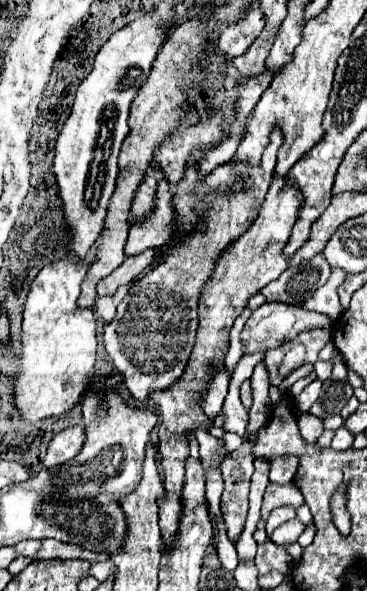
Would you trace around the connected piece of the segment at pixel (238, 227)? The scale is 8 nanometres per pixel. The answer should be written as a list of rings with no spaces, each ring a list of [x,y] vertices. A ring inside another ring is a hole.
[[[274,130],[270,138],[272,142],[262,154],[262,164],[254,168],[246,168],[242,164],[222,164],[206,176],[206,184],[210,188],[228,182],[232,174],[244,176],[244,190],[240,190],[236,196],[220,196],[210,208],[206,234],[192,234],[184,240],[178,240],[178,244],[172,246],[170,254],[160,266],[132,284],[130,292],[118,306],[116,318],[106,324],[106,352],[110,354],[110,358],[114,358],[116,370],[124,376],[124,384],[136,400],[148,400],[152,392],[168,390],[184,374],[198,328],[200,290],[208,282],[206,278],[210,278],[210,274],[214,272],[222,252],[250,228],[250,222],[254,222],[254,218],[258,216],[258,210],[268,192],[272,170],[276,164],[276,152],[282,144],[280,130]]]

